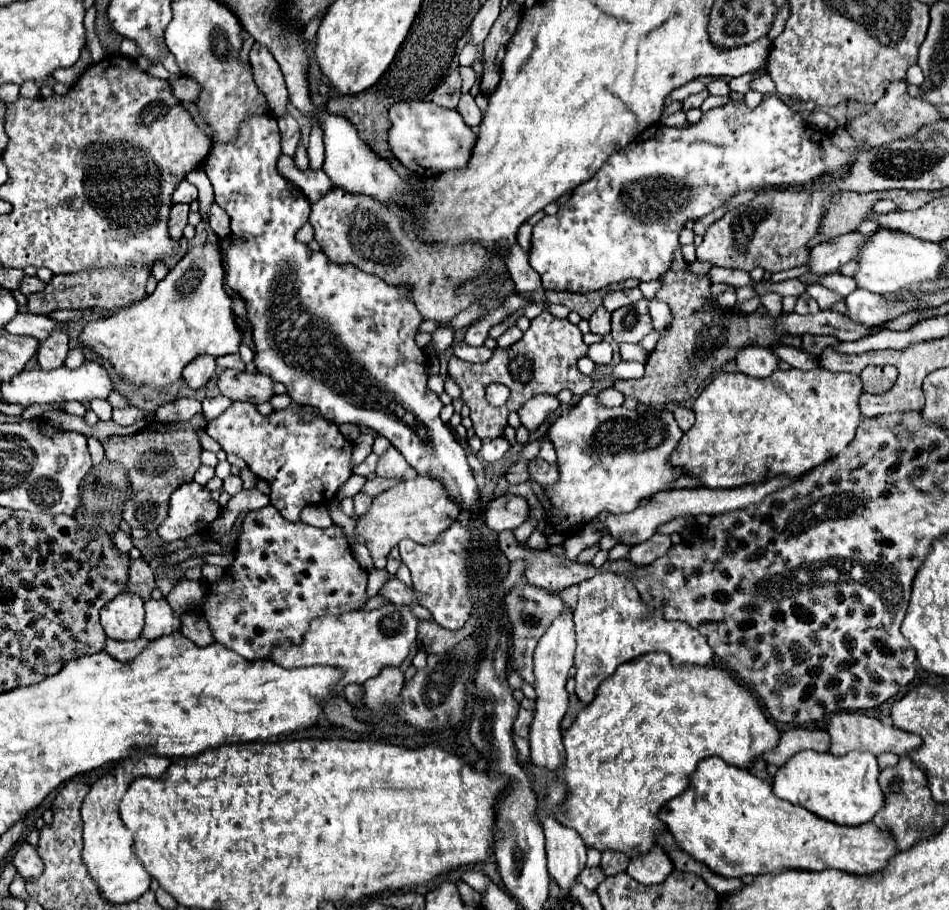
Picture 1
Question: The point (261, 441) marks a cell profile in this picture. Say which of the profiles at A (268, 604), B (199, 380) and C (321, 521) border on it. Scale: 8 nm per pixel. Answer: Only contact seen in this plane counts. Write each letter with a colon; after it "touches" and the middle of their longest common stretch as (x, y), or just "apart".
A: touches (282, 515)
B: apart
C: touches (308, 505)

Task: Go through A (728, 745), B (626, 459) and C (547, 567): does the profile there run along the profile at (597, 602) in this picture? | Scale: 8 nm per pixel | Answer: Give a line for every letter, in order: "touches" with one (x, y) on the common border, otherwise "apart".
A: touches (644, 655)
B: apart
C: touches (590, 577)

